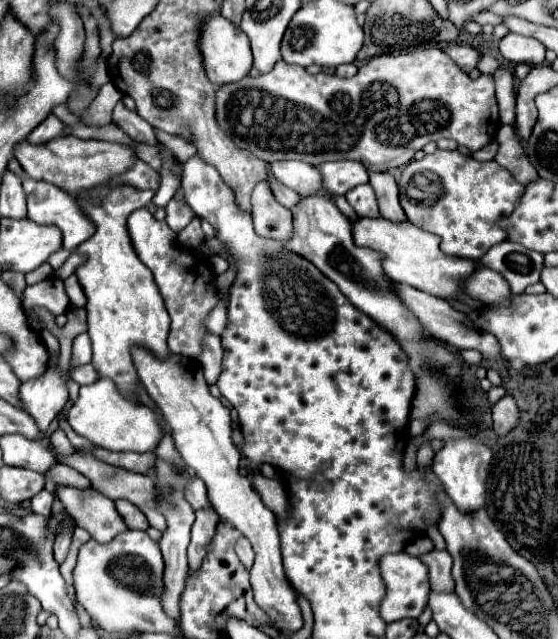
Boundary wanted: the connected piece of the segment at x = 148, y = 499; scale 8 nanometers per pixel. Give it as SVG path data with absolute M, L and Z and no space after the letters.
M49 445L49 449L51 449L51 453L55 455L57 463L63 463L63 465L69 465L69 467L77 469L77 471L79 471L81 475L85 475L85 477L91 481L91 485L93 485L97 491L101 491L105 497L131 501L133 505L137 505L137 507L145 513L145 517L149 519L149 525L151 525L151 527L155 527L155 529L159 529L159 531L165 529L163 515L155 509L155 481L151 481L149 475L139 475L139 473L131 473L131 471L125 471L125 469L117 469L115 465L103 463L103 461L99 461L97 457L89 455L89 453L79 453L79 451L75 451L75 453L71 453L71 455L59 455L59 453L55 453L55 449L53 449L51 445Z

